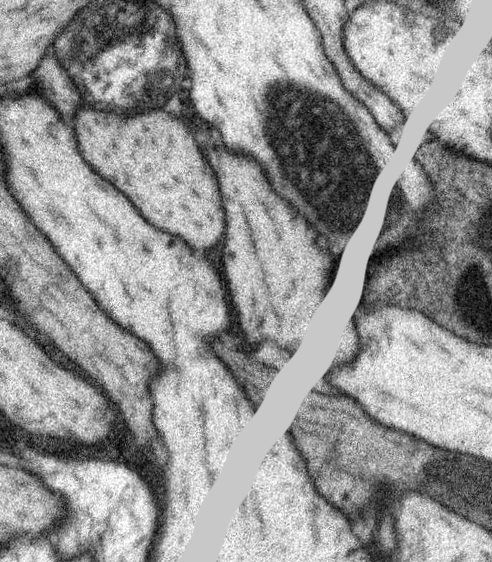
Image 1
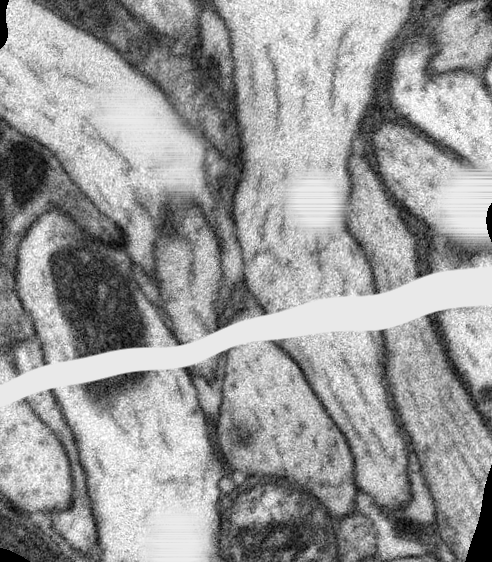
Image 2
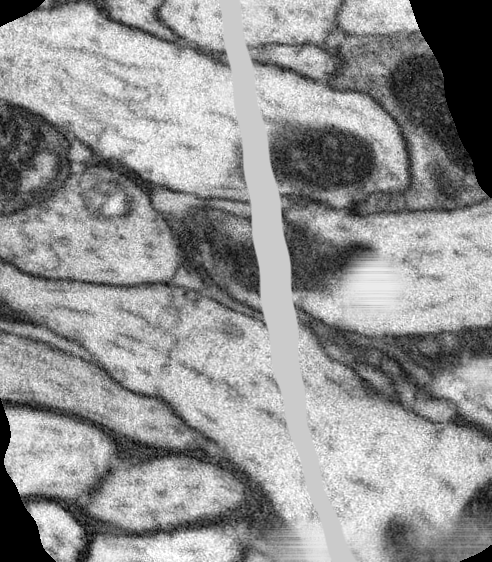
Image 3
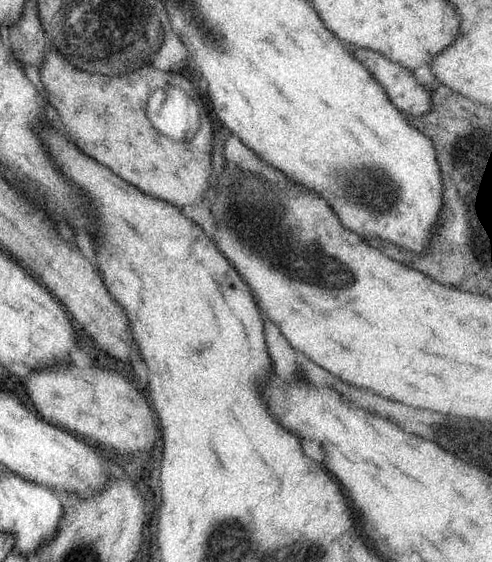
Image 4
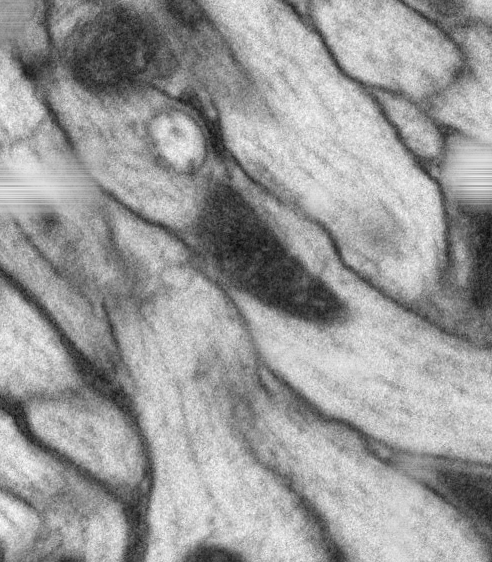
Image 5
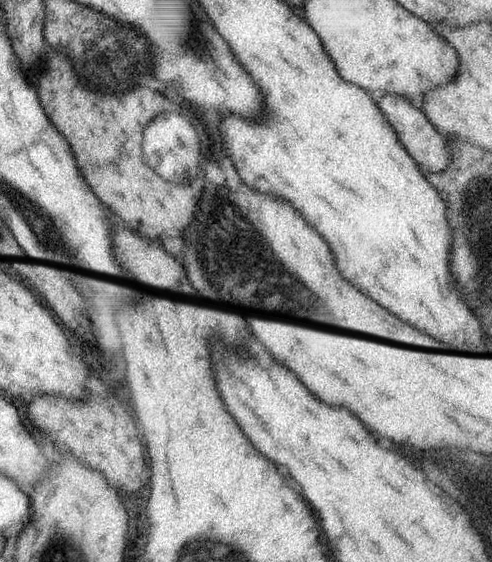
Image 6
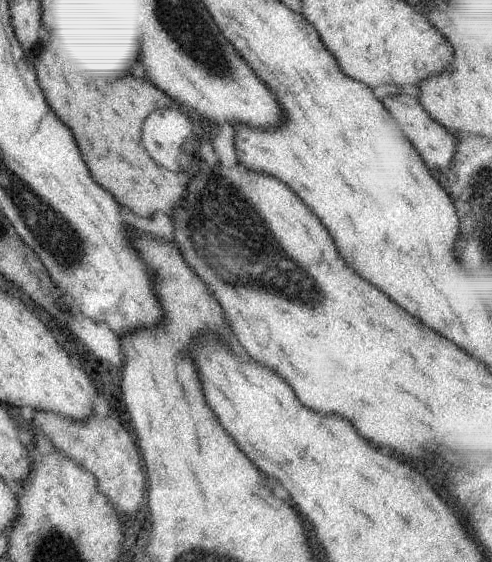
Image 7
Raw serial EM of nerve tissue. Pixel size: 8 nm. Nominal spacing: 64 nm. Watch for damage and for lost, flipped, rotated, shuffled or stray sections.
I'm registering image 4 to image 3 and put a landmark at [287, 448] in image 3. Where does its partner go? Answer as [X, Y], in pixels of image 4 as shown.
[206, 416]

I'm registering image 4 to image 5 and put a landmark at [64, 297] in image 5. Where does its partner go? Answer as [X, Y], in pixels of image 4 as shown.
[65, 274]

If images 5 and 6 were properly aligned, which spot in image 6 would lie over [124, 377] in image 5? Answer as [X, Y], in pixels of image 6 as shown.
[125, 364]

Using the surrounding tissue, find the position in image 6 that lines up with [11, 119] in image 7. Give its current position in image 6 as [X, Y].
[10, 129]

